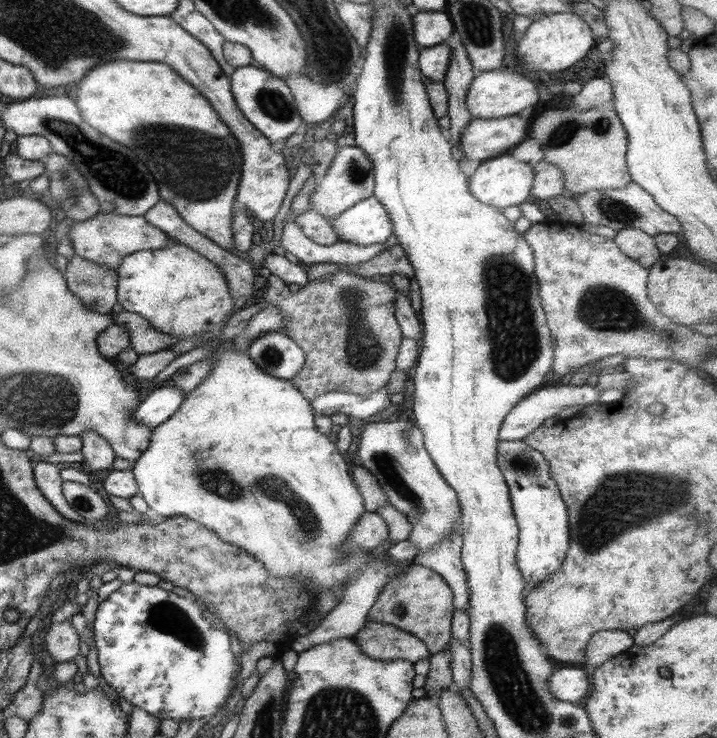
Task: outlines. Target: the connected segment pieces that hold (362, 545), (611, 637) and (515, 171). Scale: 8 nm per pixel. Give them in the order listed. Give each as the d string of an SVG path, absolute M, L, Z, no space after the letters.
M364 512L350 529L346 551L372 551L388 540L389 528L377 512Z
M605 630L595 632L587 644L585 663L594 667L602 666L607 660L622 654L634 645L634 637L627 631Z
M510 152L497 156L493 159L483 161L472 174L469 182L469 189L474 198L477 198L485 205L503 210L510 206L519 206L530 196L534 182L534 169L525 162L516 160Z

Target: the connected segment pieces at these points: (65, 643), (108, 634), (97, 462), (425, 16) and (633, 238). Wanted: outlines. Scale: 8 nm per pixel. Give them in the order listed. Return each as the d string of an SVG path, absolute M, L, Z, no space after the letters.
M69 621L51 623L45 635L45 648L49 655L58 662L68 662L78 656L80 650L80 636Z
M123 583L120 589L98 603L93 628L100 672L107 684L133 706L159 718L210 720L232 694L234 679L240 669L236 670L228 631L214 629L206 622L204 609L198 601L190 601L158 585Z
M86 429L79 434L83 447L80 451L84 455L85 462L96 474L104 469L111 470L115 455L110 443L102 438L95 430Z
M417 12L414 21L414 39L419 47L433 47L445 43L455 31L450 15L442 12Z
M626 227L617 231L613 241L627 257L647 269L654 266L662 256L656 246L655 238L634 227Z

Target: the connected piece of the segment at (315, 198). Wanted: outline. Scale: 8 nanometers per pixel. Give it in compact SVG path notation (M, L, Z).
M340 143L326 174L315 183L315 188L310 194L309 206L325 219L329 216L338 216L357 202L370 198L374 187L375 172L368 155L357 146L346 146Z

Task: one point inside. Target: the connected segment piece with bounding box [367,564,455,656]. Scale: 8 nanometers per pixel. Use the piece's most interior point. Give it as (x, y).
(419, 601)

